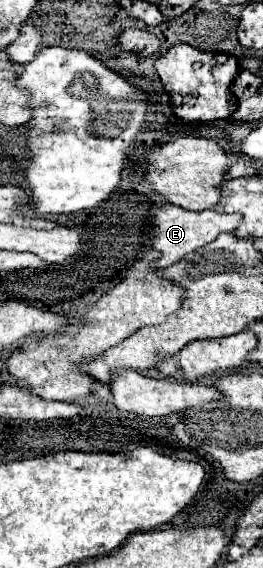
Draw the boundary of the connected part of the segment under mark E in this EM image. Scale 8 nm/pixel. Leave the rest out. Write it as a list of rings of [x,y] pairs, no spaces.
[[[166,204],[156,210],[154,214],[154,230],[152,240],[154,248],[162,252],[162,258],[156,262],[156,268],[168,268],[174,262],[182,260],[186,254],[196,252],[198,248],[212,242],[220,232],[234,232],[238,224],[242,222],[242,216],[238,214],[226,214],[222,210],[202,210],[202,212],[190,212],[184,208],[178,208],[176,204]]]

